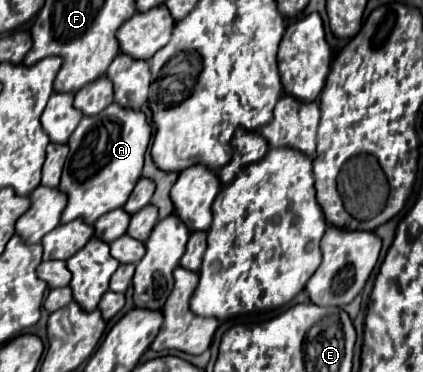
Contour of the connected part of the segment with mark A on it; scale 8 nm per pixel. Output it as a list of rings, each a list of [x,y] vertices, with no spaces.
[[[111,104],[97,116],[83,116],[67,142],[69,156],[59,190],[65,192],[69,200],[63,210],[61,224],[67,224],[75,218],[81,218],[85,224],[93,224],[109,210],[123,208],[133,186],[141,178],[143,156],[149,140],[151,126],[141,110]]]

